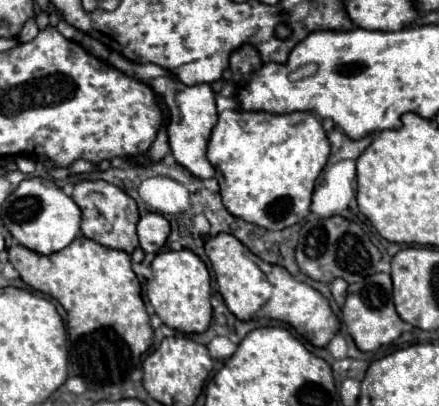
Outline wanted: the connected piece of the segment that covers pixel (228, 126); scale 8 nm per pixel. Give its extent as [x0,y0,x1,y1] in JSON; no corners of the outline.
[207,110,329,230]

